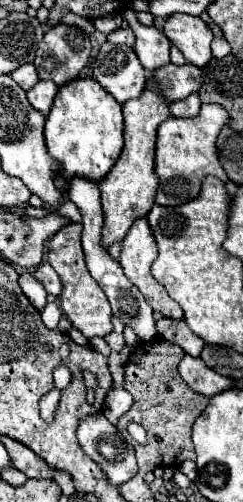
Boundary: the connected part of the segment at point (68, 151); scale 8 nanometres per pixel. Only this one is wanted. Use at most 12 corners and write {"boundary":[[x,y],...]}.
{"boundary":[[94,78],[58,88],[44,136],[62,166],[98,182],[122,152],[122,106]]}

